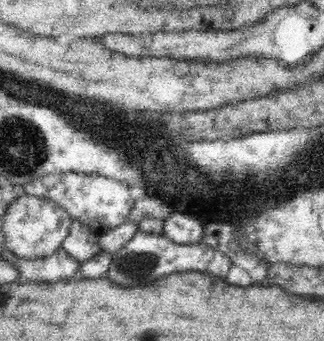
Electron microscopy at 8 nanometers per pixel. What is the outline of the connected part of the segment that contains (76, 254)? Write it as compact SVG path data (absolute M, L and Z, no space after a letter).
M74 220L67 238L63 241L62 249L73 259L84 263L101 253L100 236L101 234L91 231L89 225Z

